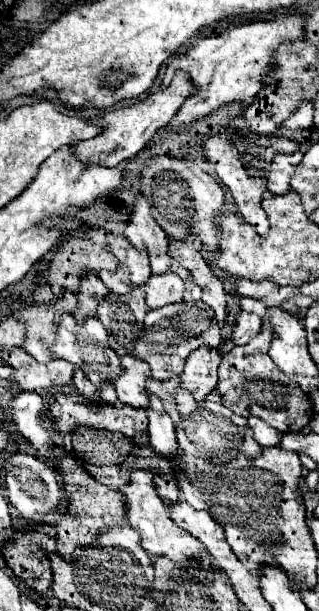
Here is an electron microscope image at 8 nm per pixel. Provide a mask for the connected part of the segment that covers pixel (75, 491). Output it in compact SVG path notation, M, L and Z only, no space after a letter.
M62 455L56 461L56 469L62 475L62 485L66 491L66 513L54 521L56 529L56 553L60 557L70 559L70 553L76 547L86 547L96 539L96 529L104 525L122 525L124 523L124 501L120 501L120 493L112 491L108 485L98 483L90 477L84 467L72 457Z

